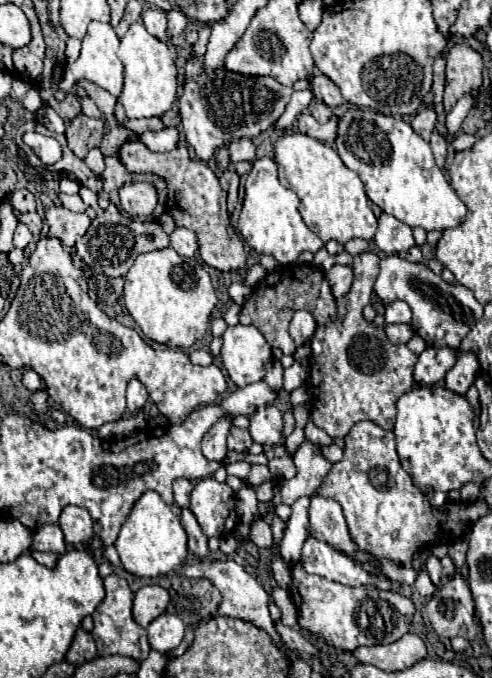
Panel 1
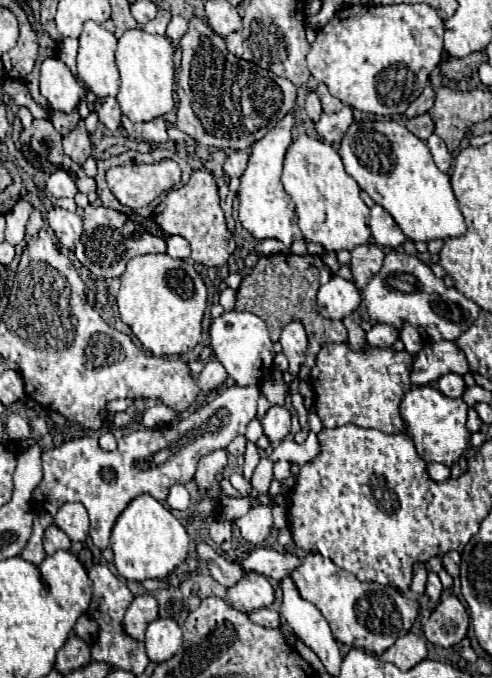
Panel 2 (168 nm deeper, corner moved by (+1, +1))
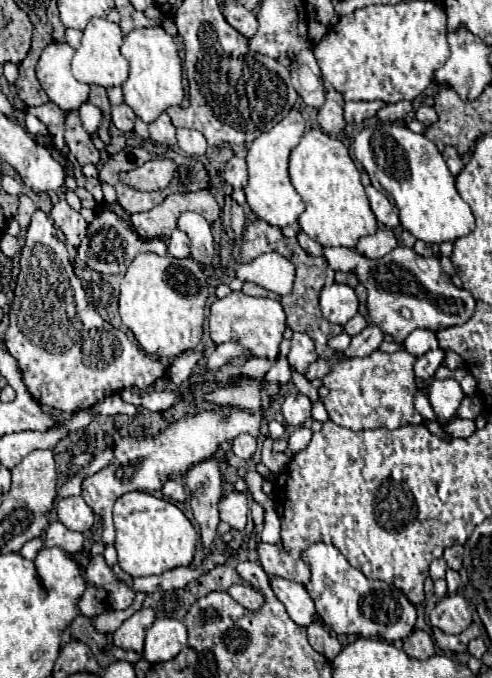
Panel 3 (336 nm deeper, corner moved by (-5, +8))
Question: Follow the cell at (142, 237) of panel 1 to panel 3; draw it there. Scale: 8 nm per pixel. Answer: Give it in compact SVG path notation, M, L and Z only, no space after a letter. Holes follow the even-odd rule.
M104 210L96 216L96 220L88 226L88 252L84 254L84 262L88 268L100 272L100 274L124 274L130 266L132 258L142 252L154 252L158 256L166 254L166 242L160 238L142 240L128 222L118 218L114 212Z

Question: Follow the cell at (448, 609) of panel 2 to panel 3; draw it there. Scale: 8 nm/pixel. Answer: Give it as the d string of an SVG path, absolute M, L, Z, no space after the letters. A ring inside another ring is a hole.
M448 594L430 612L430 622L434 628L440 628L448 634L464 632L472 622L472 614L468 610L466 598L460 594Z

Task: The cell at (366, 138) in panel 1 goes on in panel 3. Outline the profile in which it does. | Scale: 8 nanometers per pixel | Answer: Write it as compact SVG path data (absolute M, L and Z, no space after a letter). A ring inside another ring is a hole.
M372 124L368 128L364 128L356 140L354 140L354 156L358 158L358 162L364 166L364 170L368 172L372 186L380 188L398 208L398 216L400 216L400 224L418 240L426 242L426 244L442 244L442 242L454 242L460 236L466 236L468 232L472 232L474 228L474 216L470 206L460 198L456 186L454 186L454 178L446 166L446 162L442 160L440 150L436 148L434 142L430 142L426 136L422 134L414 134L412 130L408 130L402 124Z

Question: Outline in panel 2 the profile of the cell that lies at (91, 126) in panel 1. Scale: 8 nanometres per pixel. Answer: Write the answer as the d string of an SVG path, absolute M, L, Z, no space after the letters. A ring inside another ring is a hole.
M80 121L72 133L68 133L62 141L64 145L64 153L76 161L78 165L82 165L86 161L86 157L92 153L92 141L90 141L90 133L84 127L84 121Z

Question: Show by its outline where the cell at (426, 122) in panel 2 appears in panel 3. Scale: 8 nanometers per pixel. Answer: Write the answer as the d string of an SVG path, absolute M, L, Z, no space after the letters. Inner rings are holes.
M420 106L418 110L416 110L416 114L414 114L424 126L430 126L430 124L434 124L436 120L438 120L438 116L436 116L436 110L432 108L432 106Z

